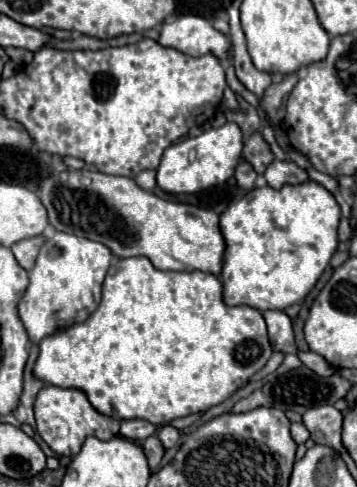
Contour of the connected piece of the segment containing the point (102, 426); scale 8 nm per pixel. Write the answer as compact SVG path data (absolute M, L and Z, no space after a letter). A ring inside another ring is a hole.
M44 385L36 397L34 413L36 413L36 425L40 437L54 453L66 457L74 457L76 453L80 453L82 443L90 435L96 435L98 439L112 439L120 431L120 423L112 417L98 413L90 405L86 393L80 389L62 389L56 385Z

